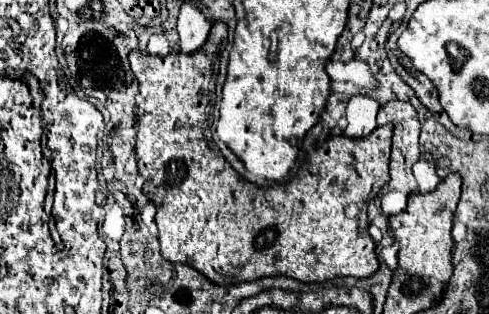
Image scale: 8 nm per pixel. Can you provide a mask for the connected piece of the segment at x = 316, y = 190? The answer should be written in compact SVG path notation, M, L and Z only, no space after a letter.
M217 21L213 23L213 29L209 33L209 39L205 41L205 45L201 49L197 49L195 53L183 55L183 53L169 53L165 57L157 57L157 55L149 55L149 53L141 53L141 51L131 51L129 53L129 61L131 61L131 69L139 81L139 91L143 101L139 103L137 111L139 111L139 131L137 131L137 167L139 167L139 175L143 177L143 189L147 191L149 199L155 203L157 207L157 215L155 215L155 223L159 227L159 241L161 241L161 255L163 259L171 261L171 263L185 263L195 267L197 271L205 273L213 283L239 283L239 281L253 281L253 279L261 279L261 277L269 277L269 275L289 275L293 279L299 281L325 281L325 279L333 279L337 275L345 277L369 277L371 273L375 273L379 269L379 261L375 255L375 241L369 235L369 221L359 221L359 215L365 215L365 207L363 203L369 201L371 197L379 195L381 187L389 181L389 151L391 151L391 133L393 133L393 125L381 125L377 129L373 129L367 137L359 137L359 139L351 139L345 133L339 135L331 135L327 137L327 141L317 147L299 167L299 173L295 175L295 179L287 181L287 183L279 183L273 187L257 187L255 183L245 181L243 177L239 177L239 173L235 169L231 169L231 165L227 163L227 159L223 155L219 155L219 147L211 145L213 143L213 133L211 133L211 123L213 123L213 89L211 89L211 79L213 79L213 67L219 63L219 53L223 51L227 41L227 25Z

